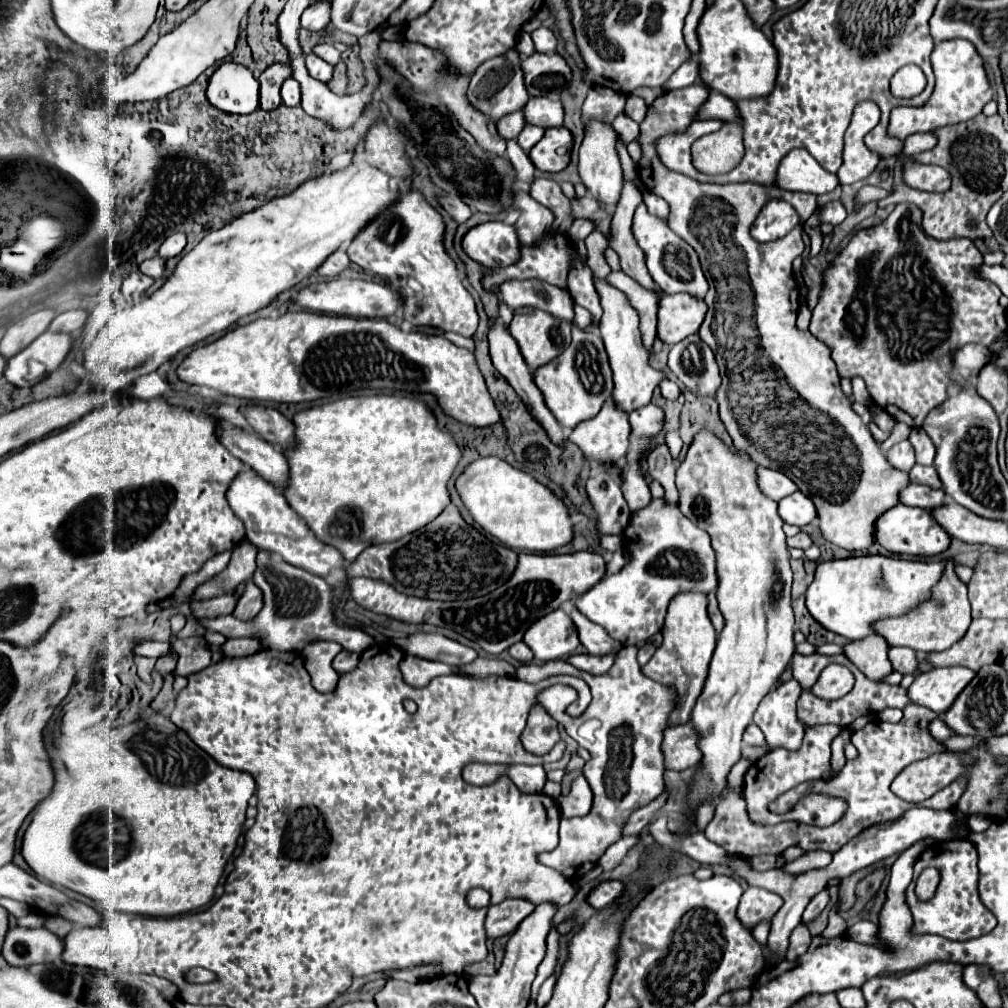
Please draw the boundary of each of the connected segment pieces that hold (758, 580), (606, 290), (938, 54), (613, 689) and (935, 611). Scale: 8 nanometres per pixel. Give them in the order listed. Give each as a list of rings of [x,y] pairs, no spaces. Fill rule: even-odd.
[[[701,429],[693,443],[689,445],[689,451],[685,459],[677,467],[677,489],[679,489],[679,509],[685,517],[689,517],[699,529],[705,529],[711,537],[711,547],[715,551],[717,559],[717,601],[719,609],[725,617],[725,627],[717,637],[717,647],[713,653],[713,659],[709,663],[707,679],[703,685],[703,691],[693,707],[691,721],[693,727],[701,733],[699,747],[703,751],[701,769],[695,775],[695,781],[691,785],[691,811],[687,813],[687,819],[695,823],[695,809],[697,805],[713,795],[715,799],[727,785],[727,773],[729,769],[741,759],[741,735],[745,727],[751,723],[755,707],[761,703],[761,699],[771,691],[775,685],[775,679],[785,671],[789,665],[795,643],[795,617],[791,609],[791,567],[789,567],[789,549],[785,543],[783,533],[783,519],[777,513],[777,501],[769,499],[761,493],[757,485],[757,463],[739,451],[729,449],[723,439],[719,439],[713,431]]]
[[[593,279],[593,283],[601,297],[601,307],[603,307],[599,329],[609,355],[609,365],[613,369],[613,381],[615,381],[613,399],[619,401],[619,407],[629,413],[651,401],[651,393],[665,379],[665,373],[655,371],[649,365],[649,351],[645,349],[641,341],[641,331],[639,331],[639,313],[631,307],[631,303],[627,301],[627,295],[615,289],[613,285],[609,285],[607,279]]]
[[[949,39],[949,41],[937,43],[935,51],[931,53],[931,65],[937,79],[931,99],[919,109],[913,109],[913,107],[893,109],[891,123],[889,123],[891,135],[905,139],[911,133],[927,132],[945,127],[945,125],[969,121],[981,113],[987,101],[991,101],[993,87],[987,77],[983,59],[977,53],[975,45],[969,43],[967,39]]]
[[[623,647],[623,651],[615,657],[615,665],[605,675],[579,671],[565,659],[527,665],[523,663],[523,667],[517,667],[515,675],[527,683],[537,683],[551,675],[575,675],[591,687],[591,705],[579,717],[569,717],[555,709],[547,709],[547,713],[591,753],[591,761],[585,763],[583,775],[593,789],[593,809],[585,817],[563,817],[559,847],[539,855],[539,861],[561,873],[567,873],[571,867],[575,871],[583,869],[583,865],[593,869],[607,847],[621,839],[623,827],[627,825],[631,813],[651,803],[651,799],[655,799],[655,795],[659,795],[659,791],[665,787],[665,757],[661,751],[661,741],[669,713],[675,709],[675,689],[641,673],[635,659],[635,647]]]
[[[949,561],[941,581],[933,587],[933,597],[927,603],[919,605],[915,611],[911,611],[903,617],[883,619],[883,623],[879,623],[879,627],[875,627],[877,633],[881,637],[885,637],[893,647],[895,645],[911,647],[915,651],[927,651],[927,653],[945,651],[953,643],[963,639],[963,635],[967,633],[967,629],[971,625],[971,607],[969,607],[965,583],[955,575],[953,569],[955,569],[955,565]]]

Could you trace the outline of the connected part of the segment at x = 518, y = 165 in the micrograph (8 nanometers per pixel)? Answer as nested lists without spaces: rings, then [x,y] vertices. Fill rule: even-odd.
[[[515,139],[507,141],[507,157],[509,157],[509,161],[515,167],[519,181],[531,183],[531,179],[535,179],[535,167],[533,167],[531,159],[523,153],[523,149],[517,145]]]

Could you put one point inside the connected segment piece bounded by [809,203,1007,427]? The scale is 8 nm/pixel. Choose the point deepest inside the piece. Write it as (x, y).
(895, 304)

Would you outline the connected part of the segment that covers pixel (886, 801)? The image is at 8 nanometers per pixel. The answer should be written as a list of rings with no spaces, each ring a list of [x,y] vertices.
[[[911,705],[903,711],[903,719],[899,723],[871,721],[863,729],[853,733],[851,743],[857,747],[859,753],[855,759],[847,761],[847,767],[843,771],[839,771],[836,774],[837,777],[830,781],[830,795],[847,799],[847,813],[837,823],[833,823],[829,827],[813,827],[813,825],[803,825],[797,821],[787,821],[787,823],[779,823],[773,827],[749,823],[747,809],[743,803],[743,789],[739,787],[737,791],[729,793],[725,799],[721,799],[717,803],[715,817],[707,825],[705,837],[709,841],[717,843],[719,847],[723,847],[725,851],[735,853],[739,857],[753,857],[753,855],[763,855],[763,853],[781,855],[791,845],[797,845],[807,851],[823,849],[823,851],[835,853],[841,849],[841,845],[845,845],[855,835],[859,835],[859,831],[871,827],[871,823],[883,823],[883,821],[897,819],[911,807],[955,809],[955,803],[959,801],[959,797],[963,793],[965,779],[957,779],[955,783],[937,791],[933,797],[925,799],[923,803],[907,803],[889,789],[889,785],[897,777],[897,773],[903,771],[909,763],[915,763],[919,759],[925,759],[927,755],[943,751],[943,745],[939,741],[935,741],[927,731],[927,725],[931,719],[935,719],[933,711],[927,711],[925,707],[919,707],[919,705]]]

